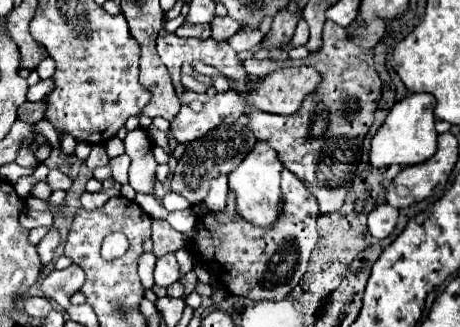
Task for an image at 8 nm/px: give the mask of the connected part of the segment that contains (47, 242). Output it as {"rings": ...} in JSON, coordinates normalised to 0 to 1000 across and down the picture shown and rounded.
{"rings":[[[107,694],[107,713],[80,749],[80,768],[85,768],[85,786],[89,786],[93,810],[102,810],[107,798],[115,798],[124,749],[128,749],[128,706],[120,694]]]}

